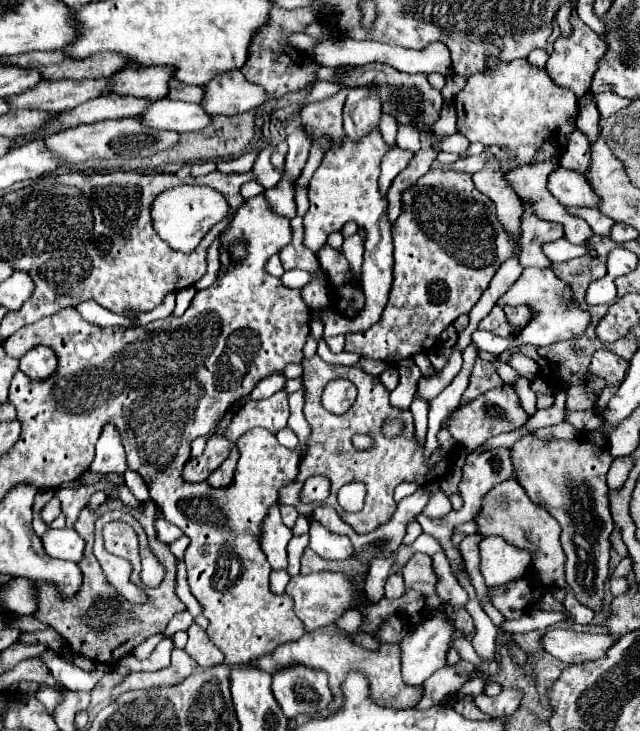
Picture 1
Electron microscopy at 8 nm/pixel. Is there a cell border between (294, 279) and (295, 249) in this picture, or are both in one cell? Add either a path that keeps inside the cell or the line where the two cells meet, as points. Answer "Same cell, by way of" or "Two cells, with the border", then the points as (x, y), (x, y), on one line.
Two cells, with the border (286, 272), (287, 270), (292, 270), (293, 268), (300, 268), (303, 270), (308, 270), (310, 273), (317, 273), (320, 269)

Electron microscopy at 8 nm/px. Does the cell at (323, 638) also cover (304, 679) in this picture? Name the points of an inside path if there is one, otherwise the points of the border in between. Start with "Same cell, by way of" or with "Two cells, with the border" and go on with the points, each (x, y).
Two cells, with the border (278, 672), (281, 672), (282, 669), (297, 668), (299, 665), (308, 669), (322, 670), (328, 674), (330, 690)

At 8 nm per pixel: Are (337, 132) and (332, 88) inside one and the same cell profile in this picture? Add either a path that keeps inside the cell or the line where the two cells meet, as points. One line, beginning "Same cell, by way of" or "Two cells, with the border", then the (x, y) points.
Two cells, with the border (302, 108), (307, 106), (307, 104), (313, 104), (313, 102), (320, 102), (325, 100), (325, 98), (330, 98), (342, 89)

